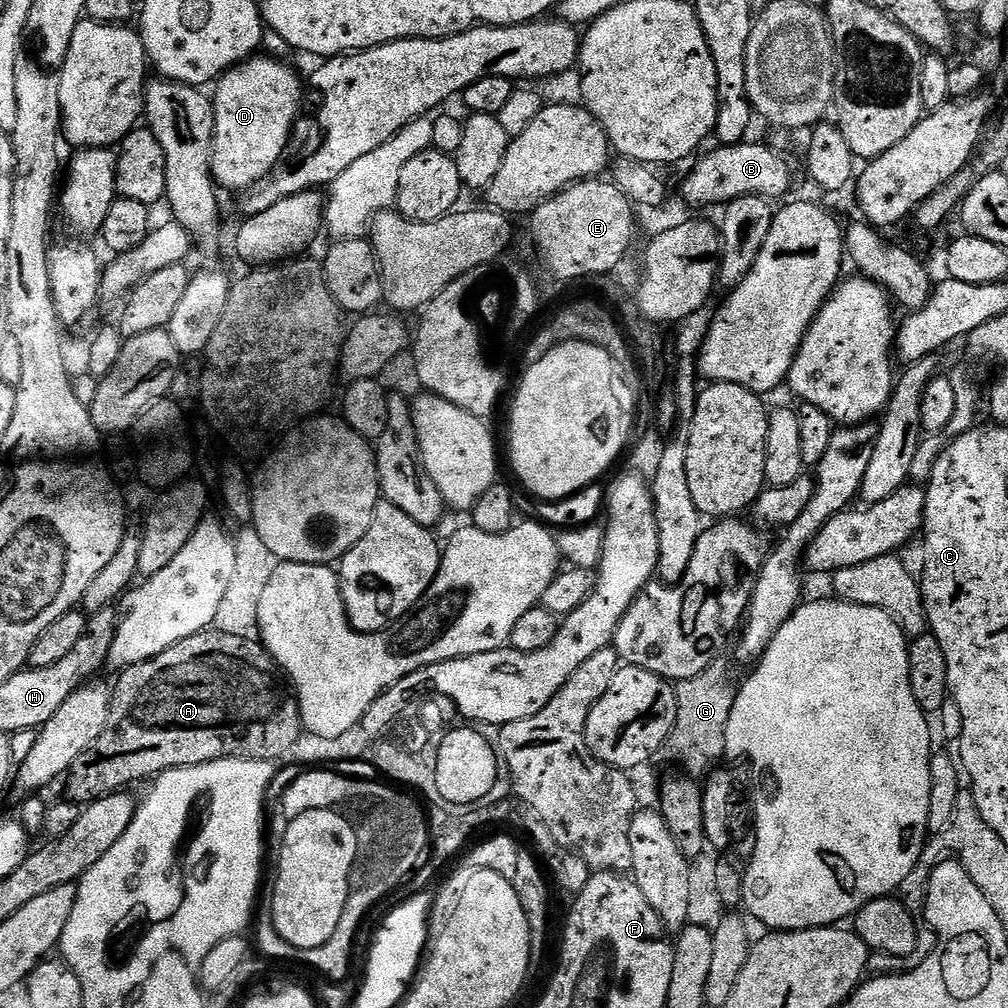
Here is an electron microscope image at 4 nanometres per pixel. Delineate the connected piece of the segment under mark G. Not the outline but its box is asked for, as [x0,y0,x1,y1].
[670,658,738,779]

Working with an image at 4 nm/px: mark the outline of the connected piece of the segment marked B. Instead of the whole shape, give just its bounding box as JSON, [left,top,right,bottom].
[680,143,792,206]

